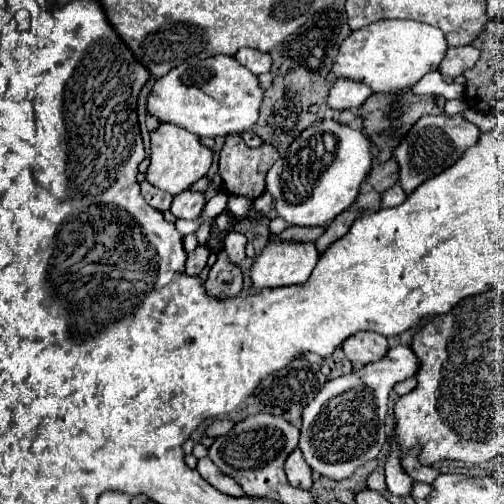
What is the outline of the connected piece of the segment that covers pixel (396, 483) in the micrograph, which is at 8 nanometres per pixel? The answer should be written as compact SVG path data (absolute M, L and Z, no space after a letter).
M393 446L387 456L387 462L385 462L385 482L387 482L387 488L393 496L407 498L407 496L411 496L413 480L411 480L411 476L407 476L403 472L397 456L399 456L399 450Z

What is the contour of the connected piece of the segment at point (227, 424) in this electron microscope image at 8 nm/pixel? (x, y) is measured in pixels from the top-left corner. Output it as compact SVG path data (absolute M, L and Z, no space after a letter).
M215 420L215 422L211 422L211 424L207 426L207 436L211 436L211 438L225 436L225 434L231 432L233 426L235 426L235 424L233 424L231 420Z

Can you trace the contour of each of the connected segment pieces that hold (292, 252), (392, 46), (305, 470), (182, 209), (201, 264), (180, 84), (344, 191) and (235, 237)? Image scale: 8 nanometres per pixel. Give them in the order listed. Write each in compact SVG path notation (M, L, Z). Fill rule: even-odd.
M271 242L251 268L253 286L277 288L307 282L317 260L319 250L313 242Z
M387 20L355 30L339 48L339 56L329 78L351 78L365 82L377 94L393 94L419 82L425 74L439 68L447 52L447 40L435 26L411 20Z
M293 452L287 462L285 462L285 472L287 472L287 480L291 486L303 488L303 490L311 490L313 486L313 472L311 468L305 464L301 452Z
M183 190L181 194L177 194L173 198L173 204L171 204L171 212L177 216L177 218L195 218L199 216L201 208L205 204L205 194L203 192L195 192L195 190Z
M197 246L189 258L187 258L187 264L185 264L185 272L191 276L191 274L199 274L205 266L207 266L207 258L209 258L209 248L207 246Z
M211 56L197 66L185 68L185 64L173 68L159 78L149 94L147 110L155 114L159 122L177 124L197 136L227 136L251 130L259 120L259 106L263 102L263 88L253 72L243 68L231 56Z
M319 120L309 126L301 136L287 148L275 166L267 174L267 190L275 198L275 210L293 226L327 226L335 216L347 210L359 196L361 184L367 180L373 164L373 142L365 136L363 130L355 130L337 120ZM327 136L335 136L335 146L327 146Z
M229 232L225 238L225 250L229 254L229 260L239 264L245 258L245 246L247 246L247 236L241 232Z

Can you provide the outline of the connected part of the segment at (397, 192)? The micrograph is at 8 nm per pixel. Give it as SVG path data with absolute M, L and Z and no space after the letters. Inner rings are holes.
M395 184L393 188L389 188L389 190L383 194L383 208L399 206L405 198L407 198L407 194L405 194L405 190L401 188L401 184Z

